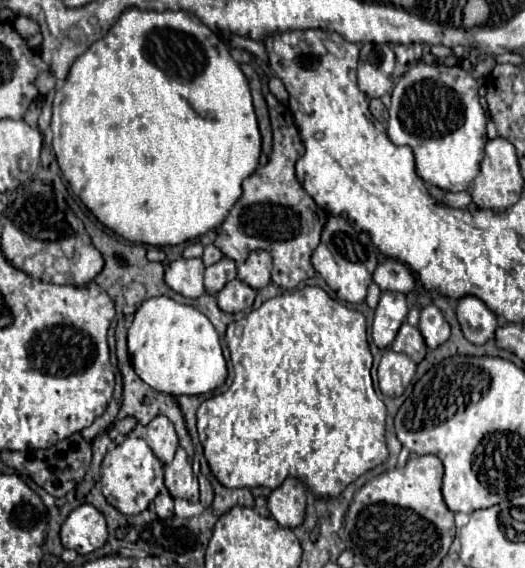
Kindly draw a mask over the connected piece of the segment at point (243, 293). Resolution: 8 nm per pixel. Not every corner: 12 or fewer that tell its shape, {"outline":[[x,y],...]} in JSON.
{"outline":[[235,278],[215,298],[223,312],[249,310],[255,290]]}

